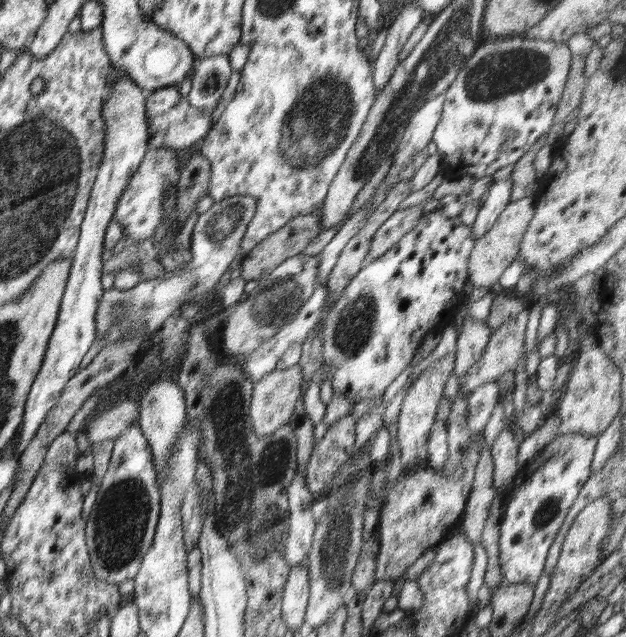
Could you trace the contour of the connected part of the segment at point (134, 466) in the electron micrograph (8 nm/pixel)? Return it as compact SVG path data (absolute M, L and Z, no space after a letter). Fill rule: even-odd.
M136 421L114 440L107 472L86 523L89 561L100 580L118 585L134 579L141 561L153 544L160 507L154 457Z

